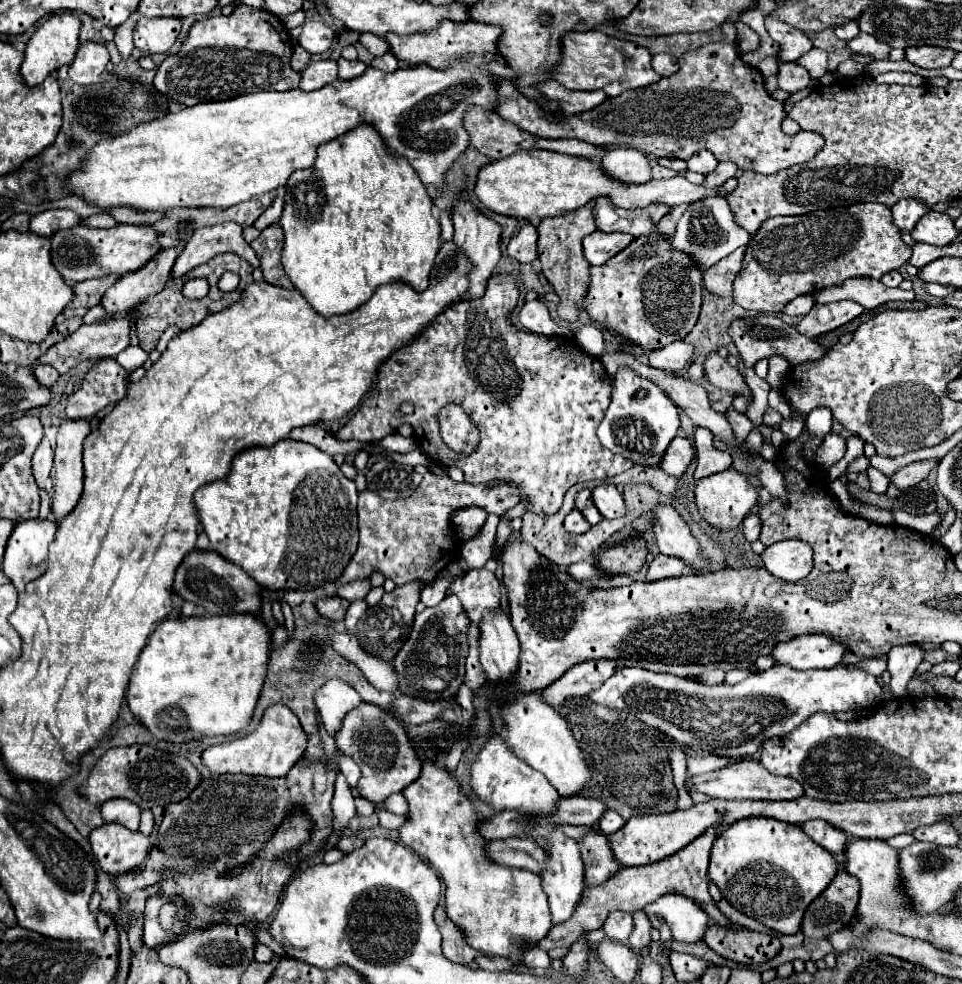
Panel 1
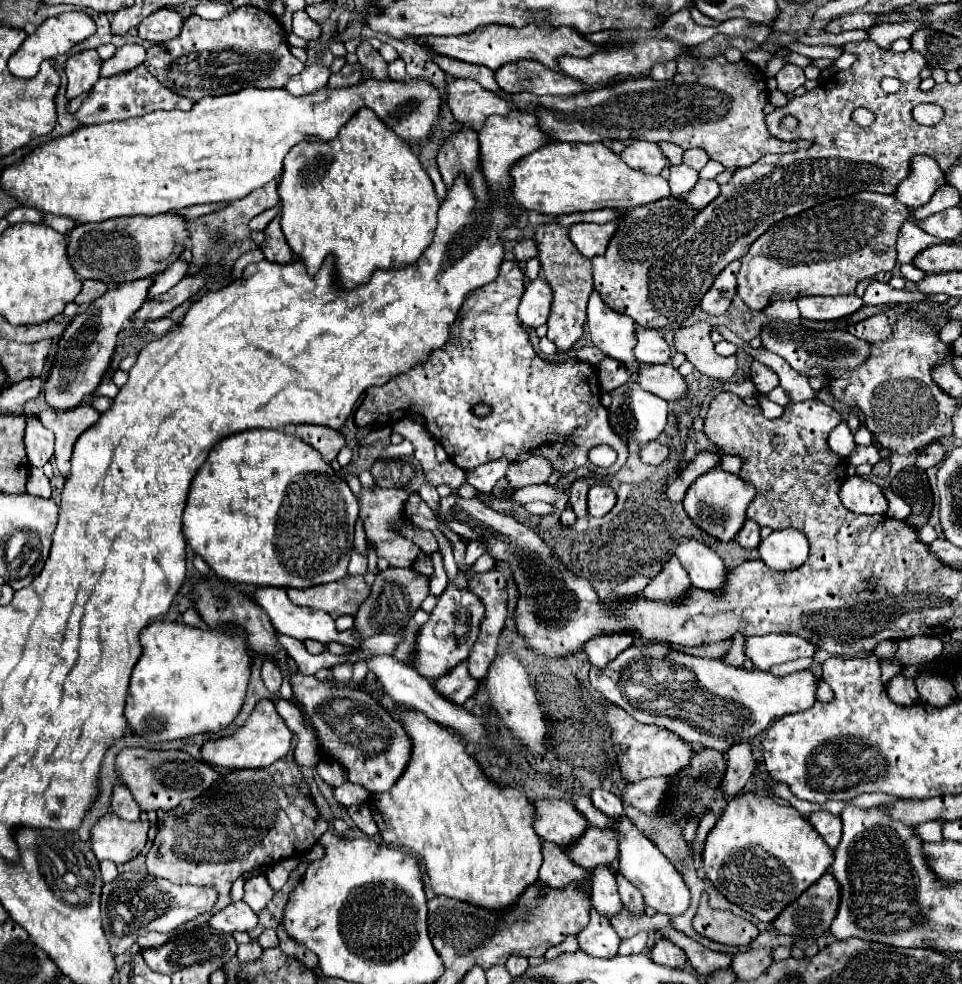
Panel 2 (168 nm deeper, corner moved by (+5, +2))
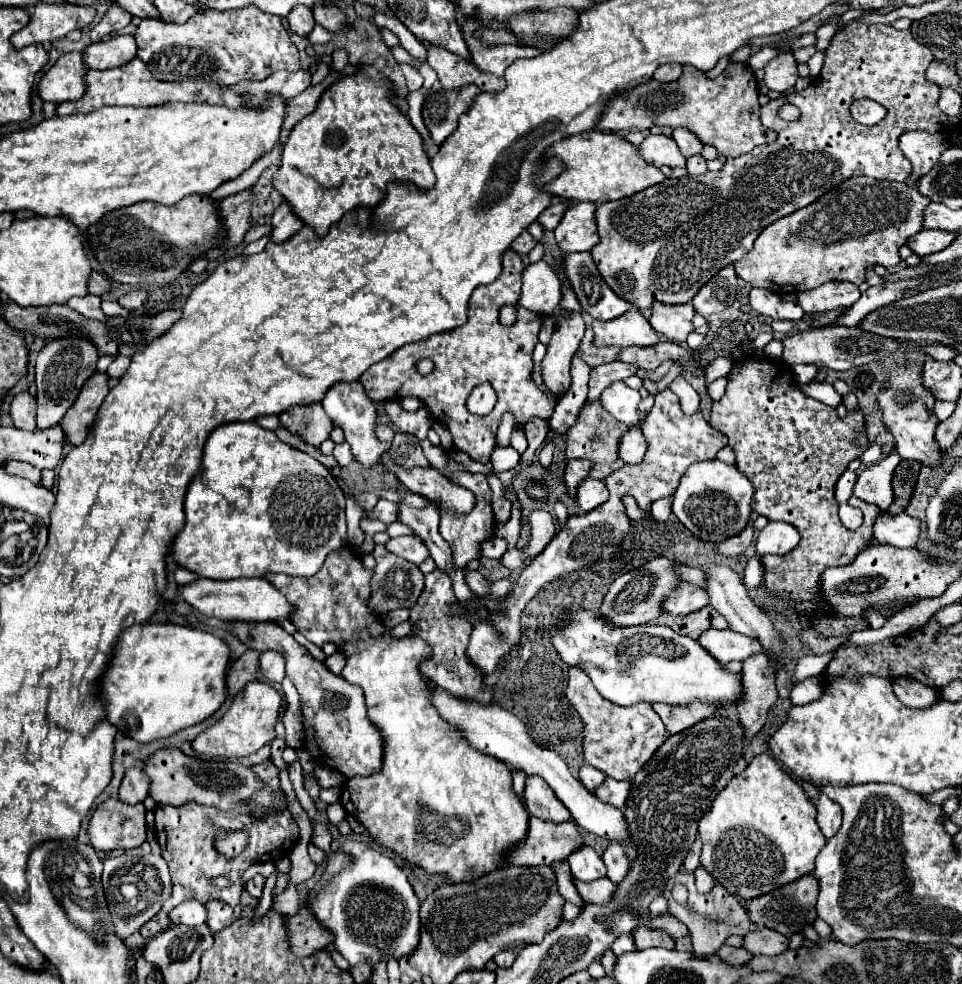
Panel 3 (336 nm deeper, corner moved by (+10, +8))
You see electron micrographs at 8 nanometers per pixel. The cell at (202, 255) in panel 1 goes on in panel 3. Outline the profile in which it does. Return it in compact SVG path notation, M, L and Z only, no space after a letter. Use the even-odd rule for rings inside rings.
M135 289L135 291L119 297L119 305L127 307L127 309L141 309L145 305L147 297L149 297L149 293L145 289Z

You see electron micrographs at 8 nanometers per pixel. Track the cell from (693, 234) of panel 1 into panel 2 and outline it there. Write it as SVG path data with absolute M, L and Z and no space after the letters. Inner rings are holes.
M698 179L694 189L690 191L690 197L688 197L688 203L692 203L694 209L702 209L704 205L708 205L716 195L720 193L720 185L714 181L714 179Z

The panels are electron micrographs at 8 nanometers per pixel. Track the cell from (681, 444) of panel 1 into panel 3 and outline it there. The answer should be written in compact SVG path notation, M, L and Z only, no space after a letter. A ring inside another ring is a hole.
M631 427L619 445L619 457L623 459L623 463L641 463L643 457L647 453L647 441L643 437L643 433L637 427Z

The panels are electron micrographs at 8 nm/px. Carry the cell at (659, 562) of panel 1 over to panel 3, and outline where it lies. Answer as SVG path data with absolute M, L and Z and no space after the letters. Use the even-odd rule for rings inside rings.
M681 581L675 585L671 595L667 595L667 599L663 599L663 611L671 613L671 615L689 615L693 611L699 611L707 603L709 603L707 593L699 585Z

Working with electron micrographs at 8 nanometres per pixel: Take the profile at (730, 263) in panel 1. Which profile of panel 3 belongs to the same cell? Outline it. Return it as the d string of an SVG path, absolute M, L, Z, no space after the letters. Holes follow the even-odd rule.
M733 265L723 267L705 287L699 289L699 293L693 297L693 307L699 315L709 317L713 313L721 313L723 309L731 307L735 301L735 289L737 289L737 273Z

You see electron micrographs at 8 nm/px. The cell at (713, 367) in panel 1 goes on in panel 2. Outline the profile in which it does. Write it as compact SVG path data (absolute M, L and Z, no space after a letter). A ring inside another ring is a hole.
M708 323L678 327L674 331L674 347L678 353L684 353L698 371L712 379L730 381L736 373L736 357L722 357L714 351Z

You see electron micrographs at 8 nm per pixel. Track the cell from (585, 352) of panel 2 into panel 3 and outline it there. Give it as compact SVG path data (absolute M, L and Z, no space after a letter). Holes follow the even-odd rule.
M639 309L627 311L627 315L621 315L611 321L595 321L593 323L593 345L595 347L651 347L655 341L659 341L659 333L649 325L649 321L639 313Z

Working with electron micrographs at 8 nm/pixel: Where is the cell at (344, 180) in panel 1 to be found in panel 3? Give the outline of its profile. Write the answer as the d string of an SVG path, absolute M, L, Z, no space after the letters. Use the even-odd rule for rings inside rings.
M363 67L357 75L345 75L341 81L333 83L319 101L315 113L301 119L289 133L287 143L281 153L281 167L273 177L275 191L291 205L295 217L323 237L329 227L339 221L345 213L353 209L377 207L387 195L391 183L413 183L419 191L429 191L435 185L435 175L431 161L423 151L419 133L411 127L409 119L389 101L391 95L389 81L379 75L373 67Z

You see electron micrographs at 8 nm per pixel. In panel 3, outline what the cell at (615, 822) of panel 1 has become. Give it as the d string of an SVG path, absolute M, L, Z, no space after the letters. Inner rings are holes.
M585 765L585 767L581 767L581 771L579 771L579 781L581 781L589 791L595 791L595 787L599 787L599 783L603 783L605 777L607 777L607 775L603 775L603 771L599 771L599 769L591 767L591 765Z

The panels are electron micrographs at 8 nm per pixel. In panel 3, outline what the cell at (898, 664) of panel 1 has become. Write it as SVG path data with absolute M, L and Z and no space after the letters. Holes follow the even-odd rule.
M901 677L893 681L893 693L907 707L929 707L931 703L937 701L935 689L919 683L919 681L905 681Z

